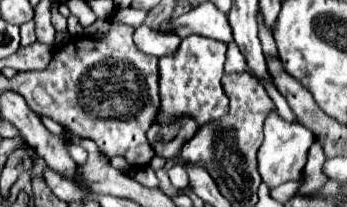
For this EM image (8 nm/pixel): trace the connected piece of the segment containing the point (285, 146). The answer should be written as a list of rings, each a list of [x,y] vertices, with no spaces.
[[[271,111],[265,119],[265,141],[259,149],[259,175],[269,187],[277,187],[285,181],[299,181],[303,167],[307,163],[307,151],[313,145],[315,135],[299,125],[299,123],[287,123],[279,117],[277,111]]]

